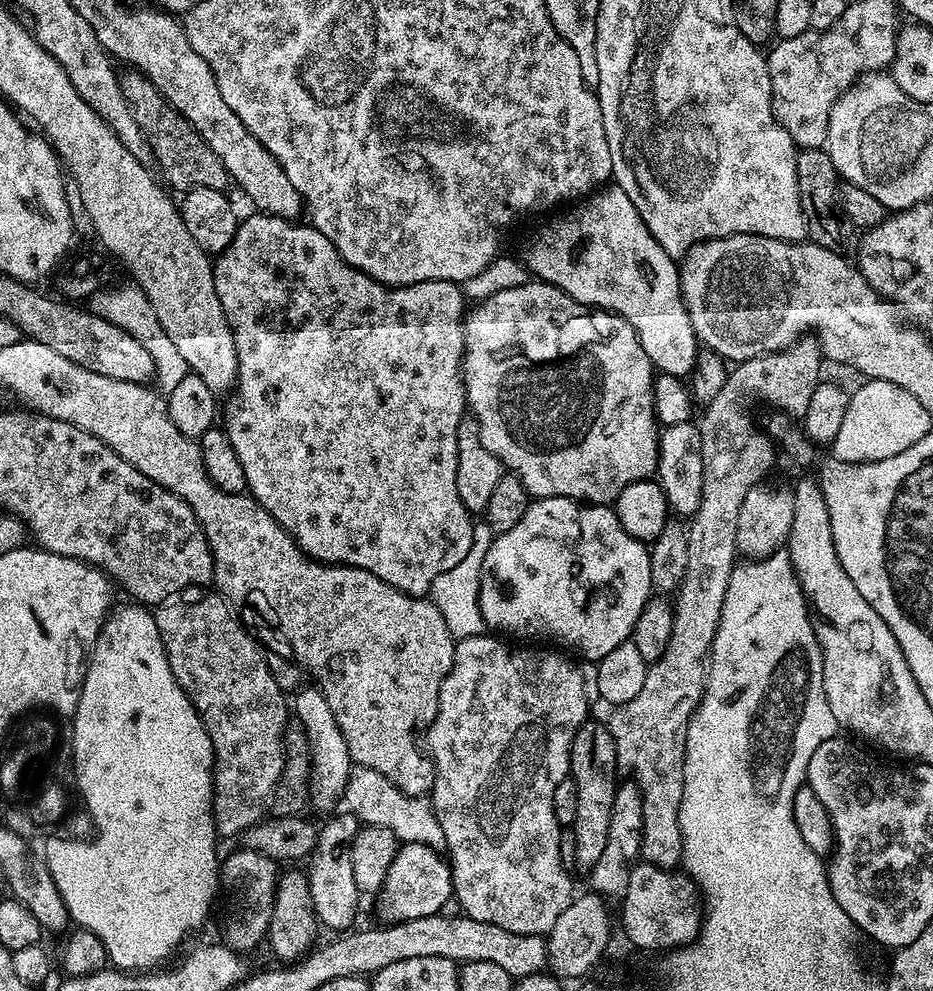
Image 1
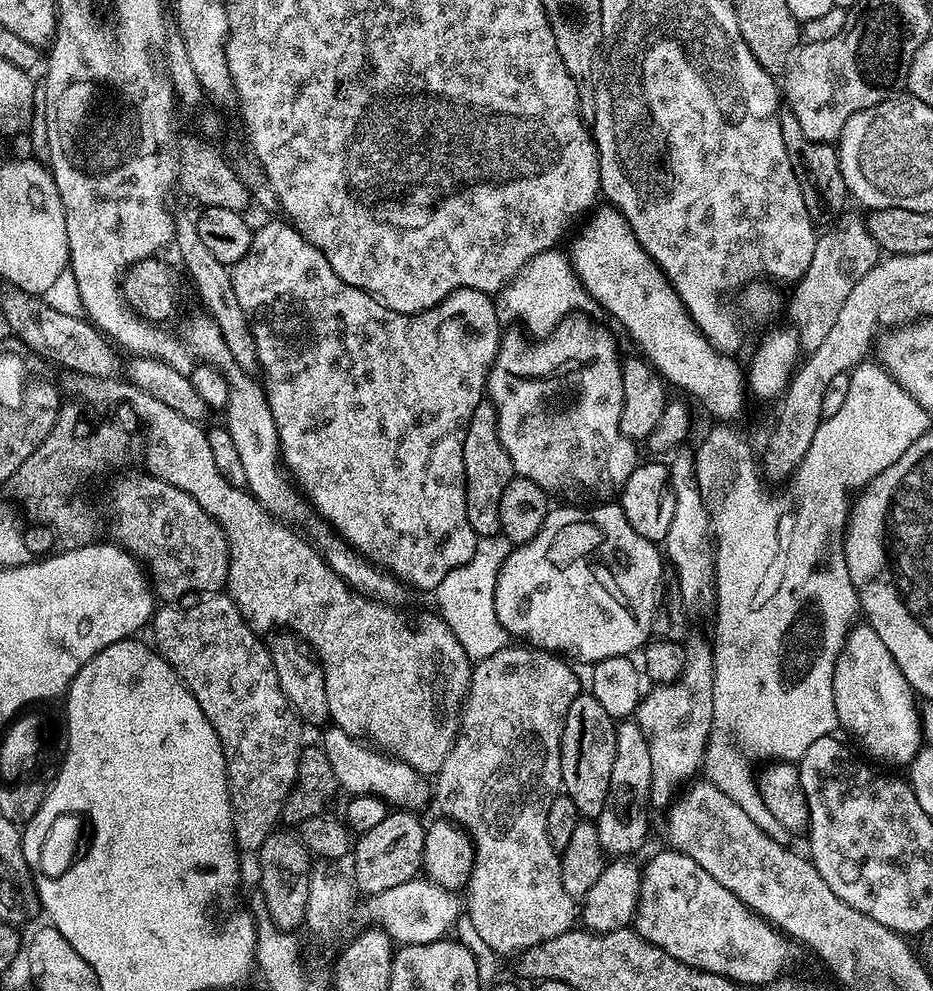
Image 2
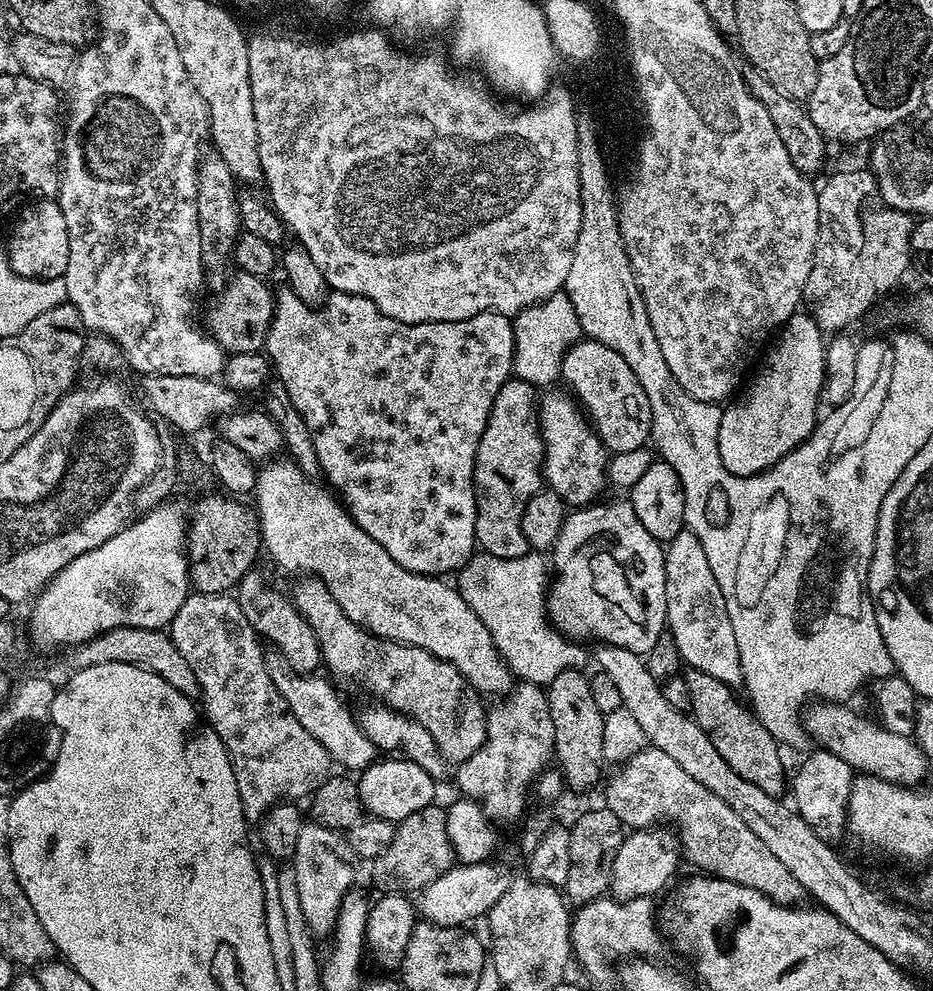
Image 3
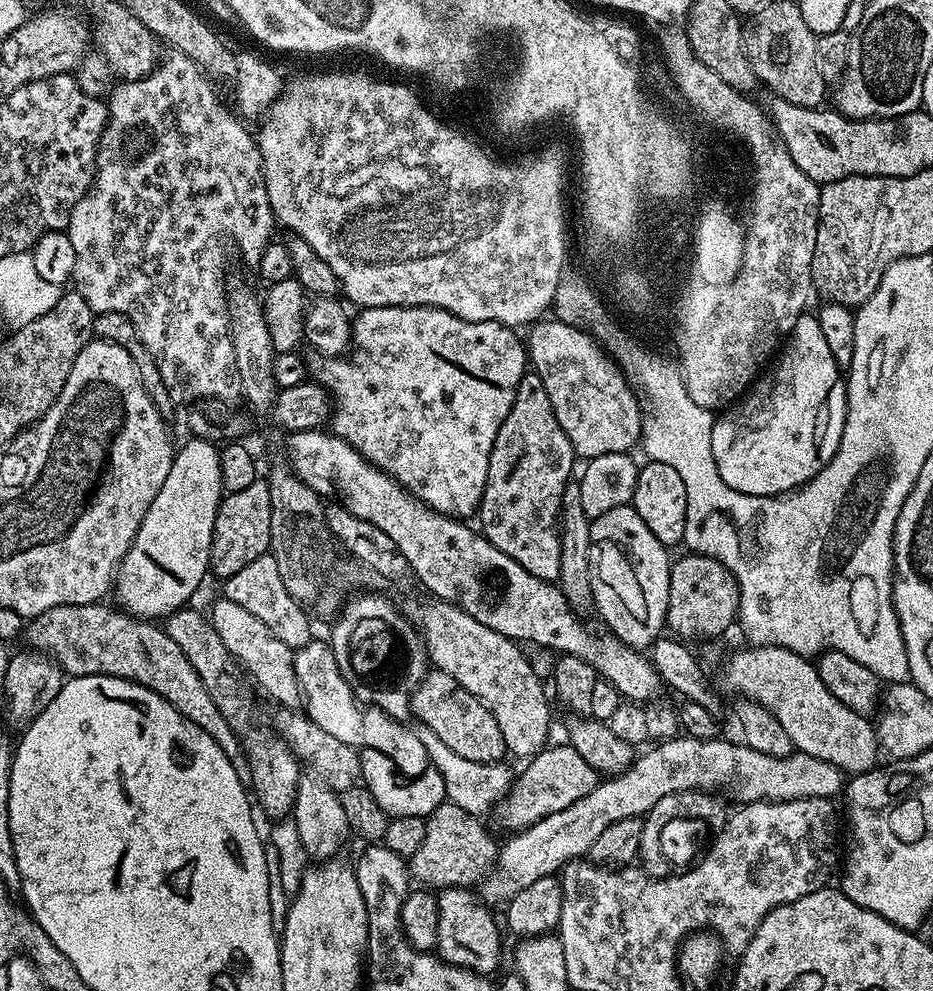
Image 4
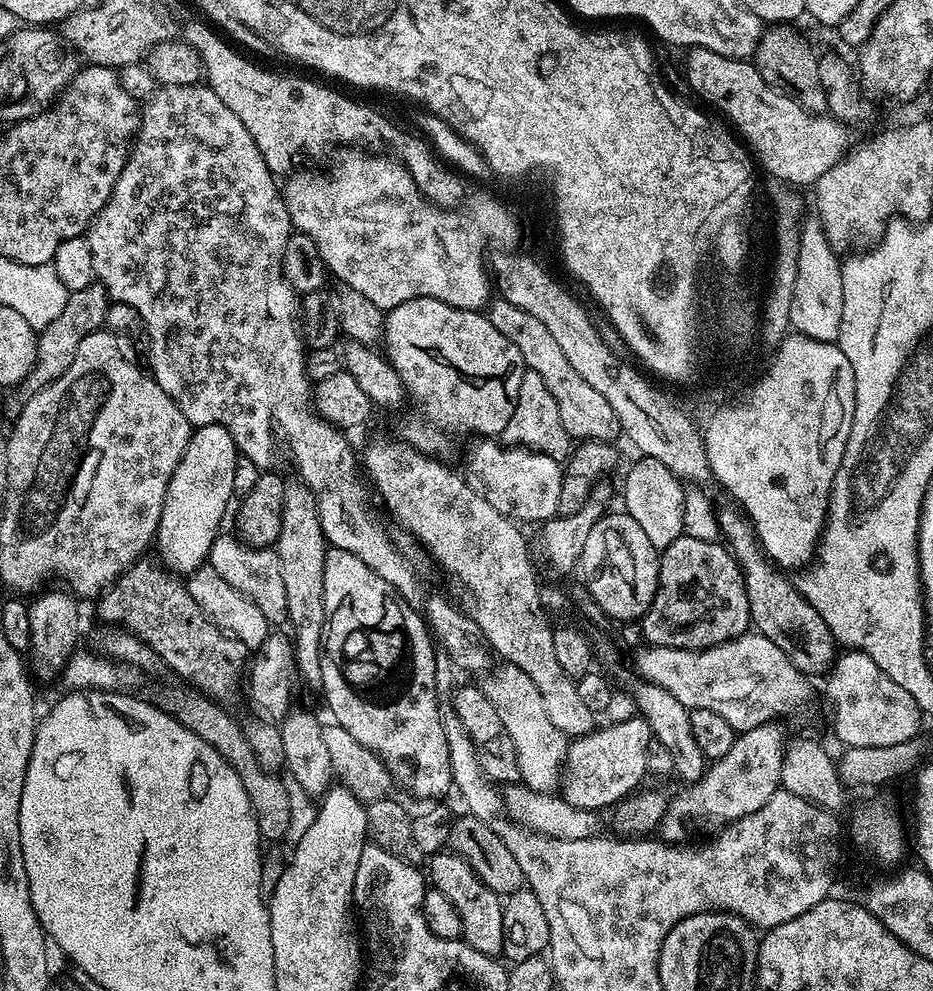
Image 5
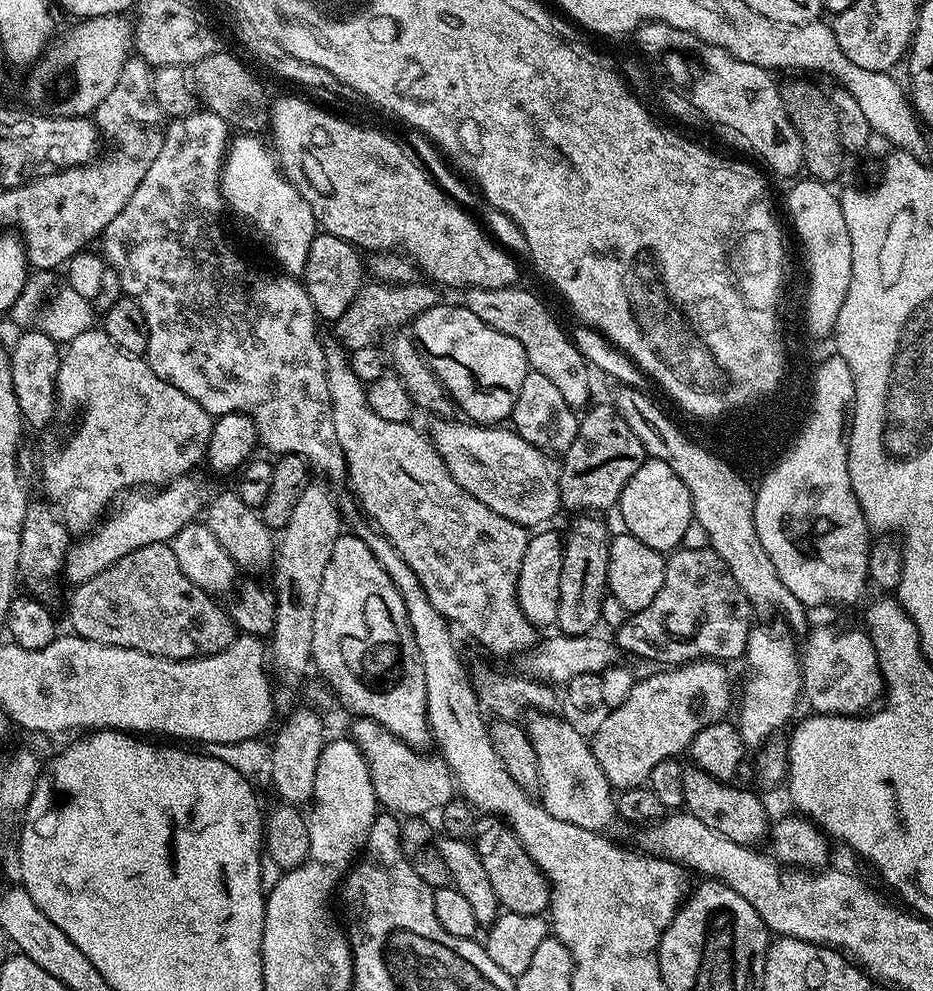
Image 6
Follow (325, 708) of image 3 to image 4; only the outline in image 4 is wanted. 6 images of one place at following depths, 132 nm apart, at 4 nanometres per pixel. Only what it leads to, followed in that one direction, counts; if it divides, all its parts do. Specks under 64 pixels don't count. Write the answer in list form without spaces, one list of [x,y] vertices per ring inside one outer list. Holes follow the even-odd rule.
[[[217,598],[212,604],[210,623],[218,638],[222,638],[222,646],[226,646],[232,659],[251,677],[259,691],[261,688],[270,699],[277,700],[280,706],[288,710],[295,709],[301,703],[298,678],[292,669],[293,648],[286,646],[286,642],[278,642],[278,638],[266,630],[265,624],[254,618],[254,614],[248,613],[244,607],[238,606],[238,602]]]

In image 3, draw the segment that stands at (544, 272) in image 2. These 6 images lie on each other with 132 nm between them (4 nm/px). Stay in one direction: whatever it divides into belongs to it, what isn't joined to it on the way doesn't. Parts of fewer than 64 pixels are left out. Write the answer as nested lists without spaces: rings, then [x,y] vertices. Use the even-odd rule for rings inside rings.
[[[561,290],[542,303],[517,313],[512,321],[515,342],[513,375],[537,388],[551,387],[551,383],[559,379],[561,362],[566,352],[583,335],[573,303],[570,302],[567,293]]]

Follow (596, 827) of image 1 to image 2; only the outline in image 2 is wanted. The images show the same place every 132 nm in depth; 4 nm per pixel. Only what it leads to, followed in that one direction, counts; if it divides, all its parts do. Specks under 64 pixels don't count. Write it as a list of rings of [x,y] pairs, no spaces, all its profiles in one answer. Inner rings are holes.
[[[590,694],[576,696],[574,702],[570,702],[570,710],[566,710],[560,743],[560,783],[563,795],[574,802],[581,817],[597,818],[606,805],[615,756],[616,727],[612,716],[602,710],[598,698]]]

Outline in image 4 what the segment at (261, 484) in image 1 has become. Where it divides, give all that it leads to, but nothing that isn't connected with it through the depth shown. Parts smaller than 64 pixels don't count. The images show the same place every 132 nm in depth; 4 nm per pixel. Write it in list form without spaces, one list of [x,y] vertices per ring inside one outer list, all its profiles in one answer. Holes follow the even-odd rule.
[[[419,304],[410,306],[378,306],[377,308],[360,308],[355,313],[352,322],[352,344],[350,357],[344,356],[322,356],[312,354],[307,357],[308,376],[315,383],[321,384],[328,392],[332,401],[330,413],[330,428],[335,436],[342,438],[362,458],[366,458],[369,464],[382,470],[390,478],[397,480],[415,500],[420,500],[427,508],[435,512],[441,512],[443,516],[453,518],[468,518],[477,511],[480,499],[486,486],[486,474],[490,470],[490,450],[494,450],[494,438],[498,438],[498,430],[502,422],[506,422],[506,414],[510,414],[510,406],[514,406],[514,394],[518,390],[518,382],[524,376],[529,367],[526,344],[518,337],[517,329],[507,328],[498,322],[474,322],[463,320],[452,312],[441,308],[426,308]]]

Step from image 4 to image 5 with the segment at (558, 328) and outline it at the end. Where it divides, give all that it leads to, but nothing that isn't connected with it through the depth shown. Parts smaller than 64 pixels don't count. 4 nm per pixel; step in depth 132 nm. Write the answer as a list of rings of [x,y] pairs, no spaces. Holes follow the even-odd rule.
[[[496,298],[487,305],[486,315],[494,326],[494,330],[506,334],[514,346],[518,346],[518,354],[522,354],[524,366],[527,371],[539,374],[542,382],[546,382],[546,387],[550,389],[550,394],[554,394],[554,402],[558,402],[558,414],[562,417],[562,426],[566,426],[566,434],[570,434],[573,441],[581,442],[587,440],[615,441],[615,436],[621,435],[618,414],[610,407],[610,402],[590,386],[590,382],[582,379],[566,362],[566,354],[558,350],[558,342],[554,342],[554,337],[534,314],[526,310],[518,310],[518,306],[511,304],[509,300]]]

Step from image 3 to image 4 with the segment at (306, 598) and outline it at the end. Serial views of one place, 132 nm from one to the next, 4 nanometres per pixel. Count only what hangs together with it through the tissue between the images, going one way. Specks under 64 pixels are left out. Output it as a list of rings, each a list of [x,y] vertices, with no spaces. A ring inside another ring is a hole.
[[[429,670],[424,681],[410,693],[410,712],[421,720],[427,731],[438,734],[454,754],[462,758],[470,758],[470,762],[486,762],[494,764],[505,759],[506,749],[502,730],[498,730],[498,722],[494,722],[494,714],[486,710],[486,706],[470,690],[458,686],[450,674],[439,670]]]

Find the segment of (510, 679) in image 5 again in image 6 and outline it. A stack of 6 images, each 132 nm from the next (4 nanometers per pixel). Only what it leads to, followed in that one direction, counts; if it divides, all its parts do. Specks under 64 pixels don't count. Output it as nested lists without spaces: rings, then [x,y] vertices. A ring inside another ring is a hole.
[[[547,712],[529,715],[526,727],[534,746],[534,754],[538,754],[538,799],[545,810],[554,814],[554,818],[562,818],[562,822],[582,826],[591,832],[603,833],[606,830],[604,828],[617,823],[614,789],[608,783],[606,774],[602,774],[602,766],[598,766],[586,736],[576,732],[575,726],[570,721],[563,720],[560,714]]]

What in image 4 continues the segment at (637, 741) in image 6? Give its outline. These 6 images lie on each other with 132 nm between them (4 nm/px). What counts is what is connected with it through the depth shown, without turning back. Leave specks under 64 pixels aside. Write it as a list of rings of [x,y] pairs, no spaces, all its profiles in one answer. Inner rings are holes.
[[[567,742],[553,743],[545,746],[527,761],[524,773],[515,777],[510,791],[500,799],[494,809],[494,817],[504,828],[509,828],[509,833],[515,834],[525,828],[534,826],[542,818],[550,814],[558,814],[558,810],[566,810],[566,806],[574,806],[578,798],[586,798],[590,790],[598,782],[598,773],[592,769],[590,762],[578,754],[572,745]]]

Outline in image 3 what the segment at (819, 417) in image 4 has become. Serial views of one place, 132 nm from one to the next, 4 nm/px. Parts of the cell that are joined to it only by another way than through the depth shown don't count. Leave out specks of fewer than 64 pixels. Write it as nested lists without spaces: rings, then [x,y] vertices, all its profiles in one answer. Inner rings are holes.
[[[798,310],[775,333],[771,344],[767,349],[768,357],[766,352],[763,357],[764,365],[761,366],[760,373],[753,378],[748,393],[737,404],[729,403],[729,408],[725,407],[720,413],[718,454],[726,470],[730,470],[730,474],[735,476],[754,476],[757,472],[765,472],[786,454],[790,454],[790,450],[803,444],[812,435],[818,423],[816,407],[821,407],[824,390],[825,333],[821,332],[813,316],[807,311]]]

